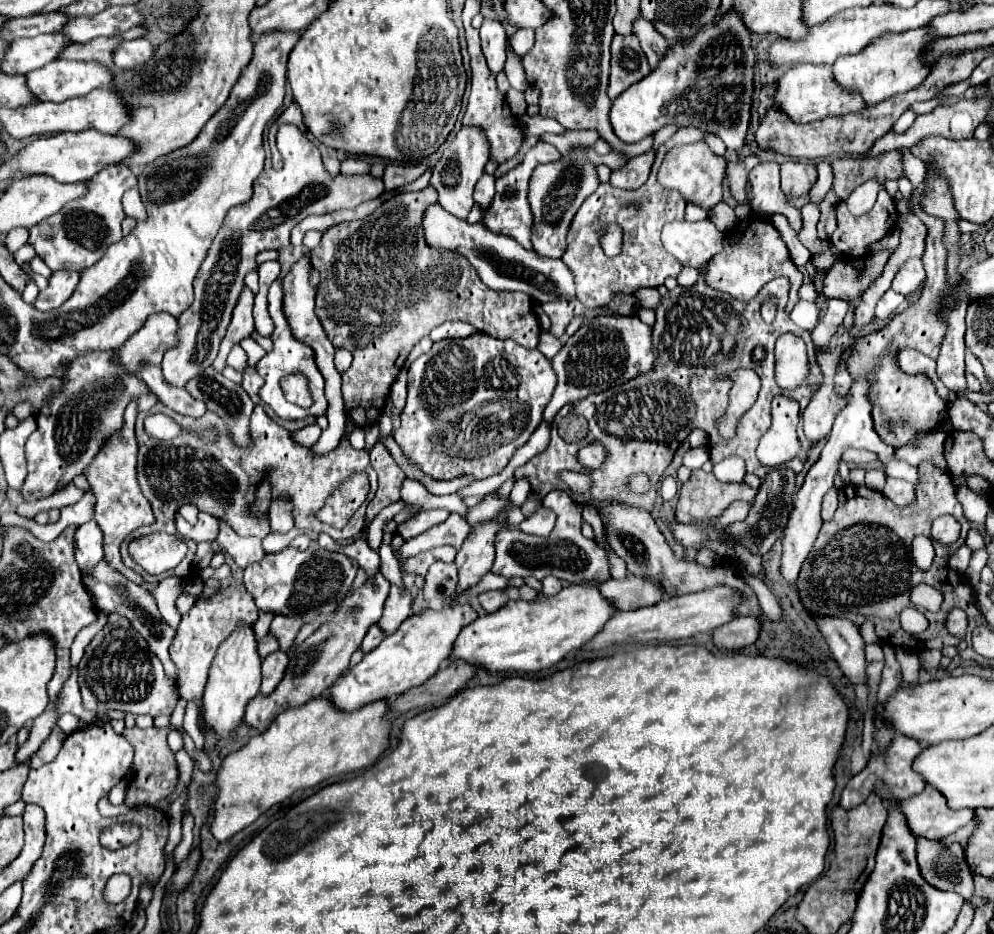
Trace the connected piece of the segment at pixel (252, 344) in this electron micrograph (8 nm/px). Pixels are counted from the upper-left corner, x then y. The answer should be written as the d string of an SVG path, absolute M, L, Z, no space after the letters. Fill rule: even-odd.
M245 338L243 342L241 342L241 346L243 346L243 350L247 352L247 356L249 356L249 366L257 366L257 362L265 356L265 350L253 340L253 338Z

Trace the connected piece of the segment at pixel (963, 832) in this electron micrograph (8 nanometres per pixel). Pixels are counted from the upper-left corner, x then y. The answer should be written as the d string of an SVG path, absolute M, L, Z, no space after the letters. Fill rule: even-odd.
M973 820L973 822L969 822L967 826L959 828L955 834L951 834L951 836L943 838L943 842L945 842L945 844L953 844L953 842L959 842L959 844L963 846L963 844L967 844L967 842L969 842L973 828L977 828L977 820Z

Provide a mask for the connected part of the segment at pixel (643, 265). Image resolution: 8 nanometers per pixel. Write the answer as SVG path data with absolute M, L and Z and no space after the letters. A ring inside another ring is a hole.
M697 128L677 130L659 150L649 174L649 180L636 190L613 188L609 182L601 186L583 202L577 216L573 218L569 232L569 248L562 257L569 266L575 282L577 282L577 300L581 300L587 308L605 306L611 300L611 294L623 292L633 294L641 286L659 286L669 276L677 276L683 268L677 258L673 258L663 244L659 242L661 228L667 222L683 220L687 202L681 198L677 190L665 190L657 184L657 168L663 160L663 154L677 144L691 144L697 140L705 140L705 134ZM605 222L617 222L623 228L623 250L617 258L607 258L599 246L599 228Z

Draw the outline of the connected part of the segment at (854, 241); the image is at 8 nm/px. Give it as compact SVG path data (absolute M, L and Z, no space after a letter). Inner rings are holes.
M881 188L875 206L861 216L849 214L843 202L837 204L837 230L829 242L845 256L865 256L869 252L869 244L881 240L893 228L895 220L895 202L885 188Z

